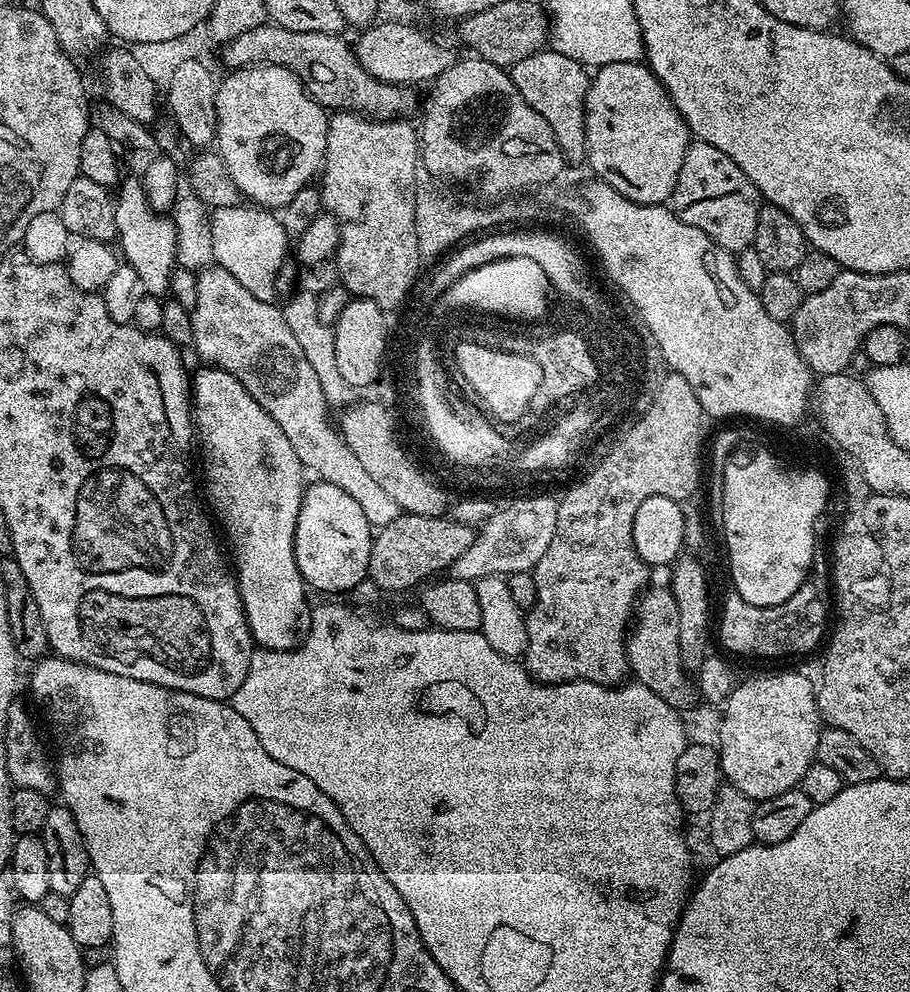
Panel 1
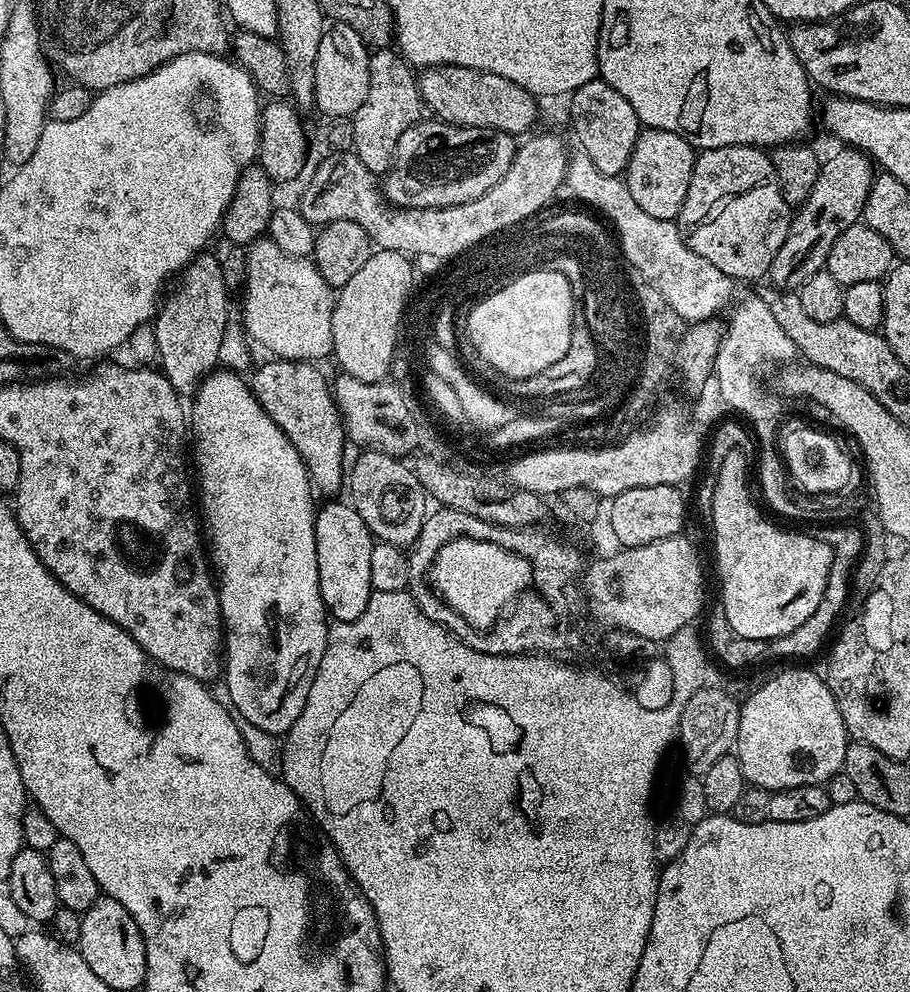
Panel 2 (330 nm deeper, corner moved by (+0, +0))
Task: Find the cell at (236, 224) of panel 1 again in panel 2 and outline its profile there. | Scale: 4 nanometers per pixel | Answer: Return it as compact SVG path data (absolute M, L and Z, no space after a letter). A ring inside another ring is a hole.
M272 239L254 240L246 248L243 292L243 331L272 352L268 354L281 360L320 362L331 353L334 292L311 259L291 256Z

